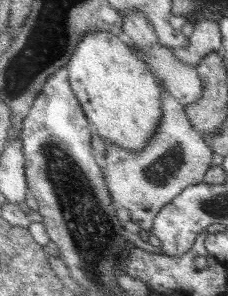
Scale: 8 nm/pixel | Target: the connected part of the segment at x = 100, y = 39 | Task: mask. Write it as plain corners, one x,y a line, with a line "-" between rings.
92,31
80,40
66,65
72,92
88,122
105,143
136,151
154,136
162,118
162,89
145,61
138,58
122,36

